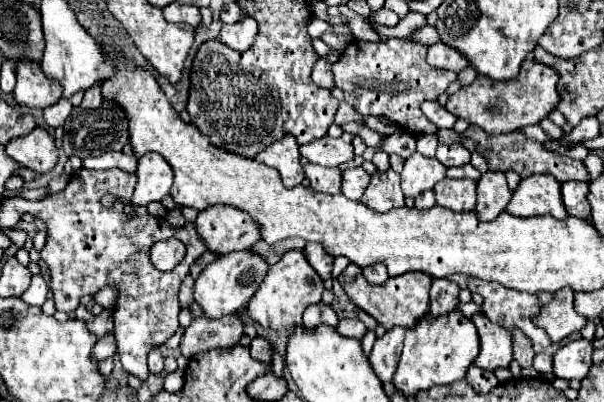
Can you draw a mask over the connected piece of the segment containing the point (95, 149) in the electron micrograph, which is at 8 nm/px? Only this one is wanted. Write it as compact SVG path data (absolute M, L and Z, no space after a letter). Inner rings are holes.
M101 81L93 83L83 97L83 103L77 107L79 113L75 113L73 117L83 117L81 121L77 121L77 125L73 125L73 117L67 117L63 129L63 151L67 157L77 155L81 159L85 157L97 157L103 155L107 151L121 151L127 143L129 143L129 129L127 129L127 121L125 121L125 111L113 103L113 101L105 101L105 97L101 95ZM91 119L91 123L87 123Z

